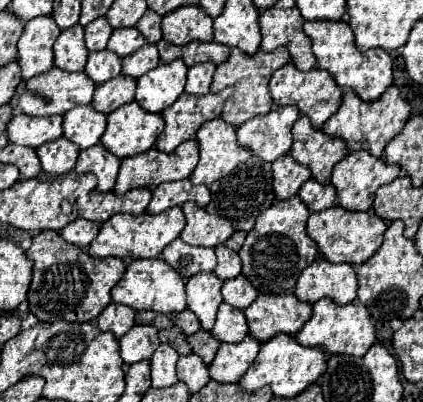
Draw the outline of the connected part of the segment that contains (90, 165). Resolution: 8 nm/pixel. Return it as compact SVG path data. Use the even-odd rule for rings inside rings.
M94 145L90 149L80 151L74 171L76 173L94 173L98 179L96 191L112 191L116 175L118 175L120 159L108 153L102 145Z

